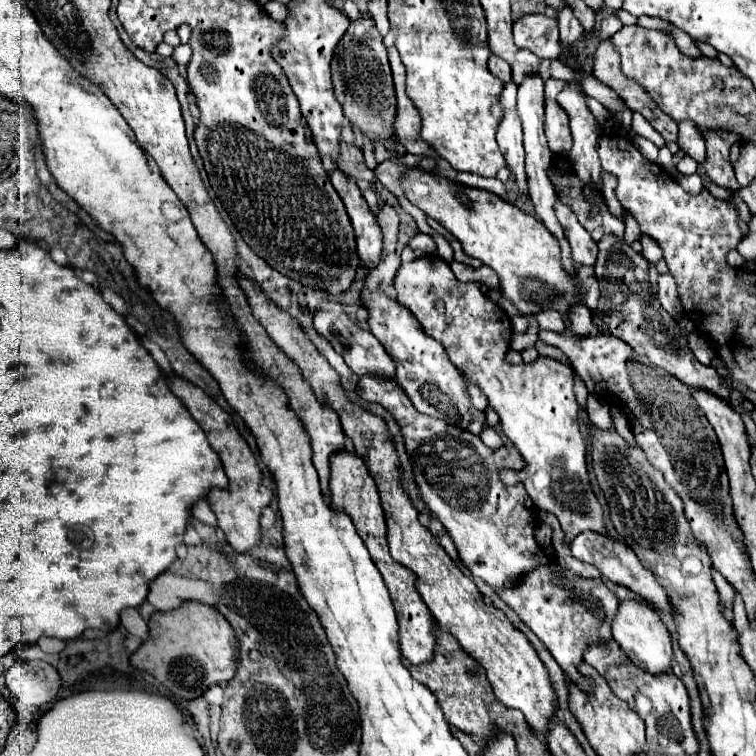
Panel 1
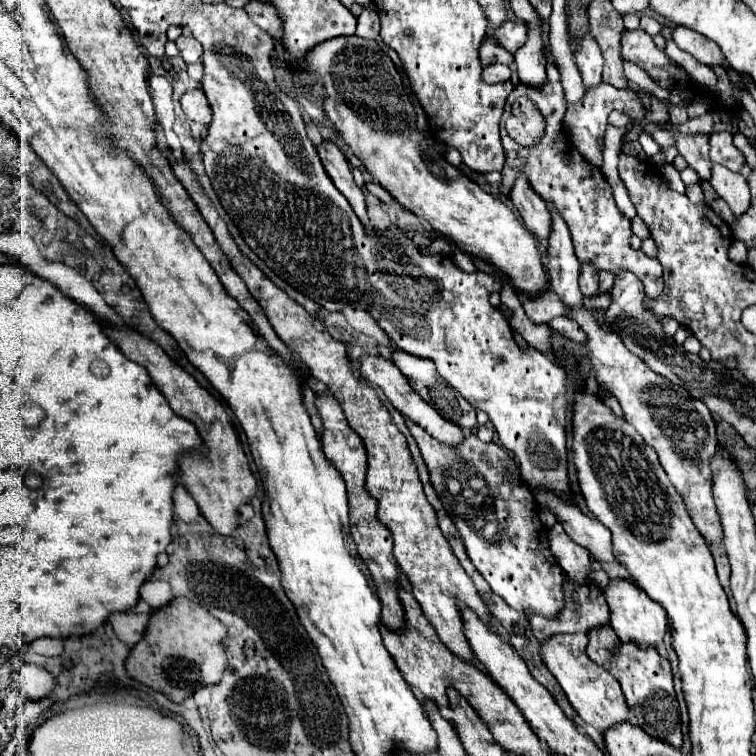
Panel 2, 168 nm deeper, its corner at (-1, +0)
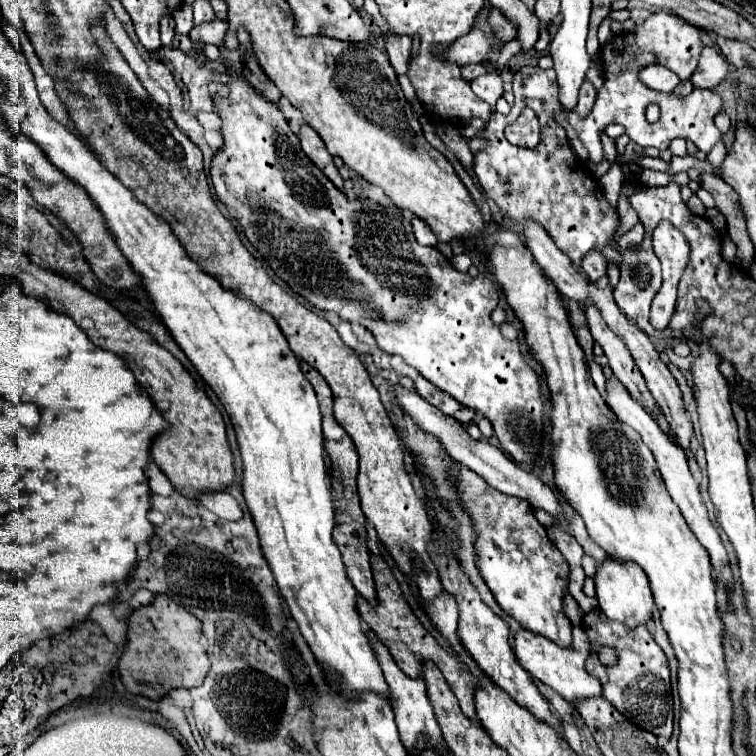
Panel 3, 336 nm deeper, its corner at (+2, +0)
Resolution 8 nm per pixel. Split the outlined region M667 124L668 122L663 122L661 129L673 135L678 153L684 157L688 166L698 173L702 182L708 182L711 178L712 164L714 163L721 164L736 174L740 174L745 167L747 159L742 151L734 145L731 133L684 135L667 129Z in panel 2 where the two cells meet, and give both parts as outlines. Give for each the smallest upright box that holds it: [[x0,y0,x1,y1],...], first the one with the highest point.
[[661,122,712,182],[710,132,747,174]]

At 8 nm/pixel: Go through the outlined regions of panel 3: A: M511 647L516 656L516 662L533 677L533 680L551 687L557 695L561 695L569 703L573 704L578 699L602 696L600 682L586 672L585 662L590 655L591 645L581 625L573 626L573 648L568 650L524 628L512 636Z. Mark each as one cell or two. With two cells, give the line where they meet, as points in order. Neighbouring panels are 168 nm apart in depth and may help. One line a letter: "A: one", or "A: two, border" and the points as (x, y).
A: one

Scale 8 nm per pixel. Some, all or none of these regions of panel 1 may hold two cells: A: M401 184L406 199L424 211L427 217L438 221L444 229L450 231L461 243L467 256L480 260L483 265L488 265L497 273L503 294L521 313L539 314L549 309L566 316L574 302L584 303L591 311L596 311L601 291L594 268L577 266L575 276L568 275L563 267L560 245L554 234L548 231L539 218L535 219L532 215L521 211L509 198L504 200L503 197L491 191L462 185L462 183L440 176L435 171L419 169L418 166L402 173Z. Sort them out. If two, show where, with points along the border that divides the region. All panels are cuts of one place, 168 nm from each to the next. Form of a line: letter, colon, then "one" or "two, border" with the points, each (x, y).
A: one

